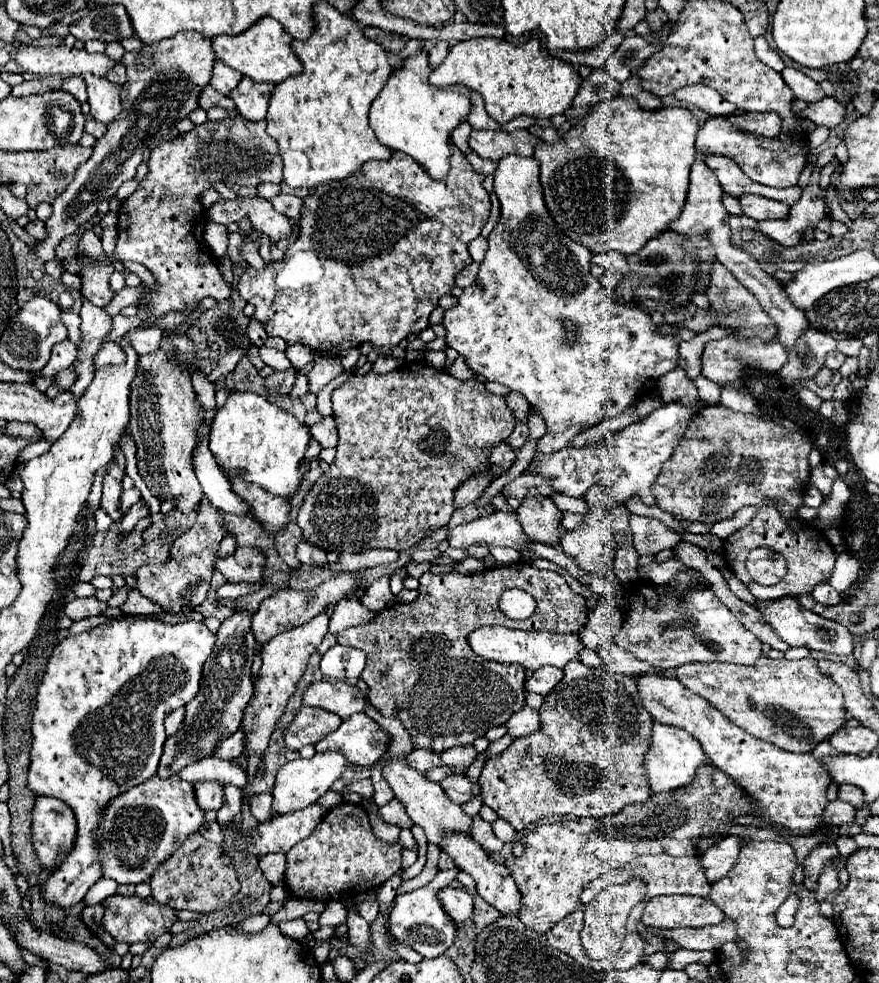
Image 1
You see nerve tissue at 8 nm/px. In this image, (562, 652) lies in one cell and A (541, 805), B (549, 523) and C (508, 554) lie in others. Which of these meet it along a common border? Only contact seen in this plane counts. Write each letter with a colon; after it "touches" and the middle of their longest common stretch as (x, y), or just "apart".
A: touches (568, 661)
B: apart
C: apart

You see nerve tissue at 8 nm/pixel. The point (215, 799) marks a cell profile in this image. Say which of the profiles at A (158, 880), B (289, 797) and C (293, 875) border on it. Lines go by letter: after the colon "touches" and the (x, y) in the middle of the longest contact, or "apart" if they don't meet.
A: apart
B: apart
C: apart

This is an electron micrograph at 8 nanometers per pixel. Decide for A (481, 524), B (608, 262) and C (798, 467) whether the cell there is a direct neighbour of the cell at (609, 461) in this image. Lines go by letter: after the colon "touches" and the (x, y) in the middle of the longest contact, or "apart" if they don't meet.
A: apart
B: apart
C: touches (671, 454)

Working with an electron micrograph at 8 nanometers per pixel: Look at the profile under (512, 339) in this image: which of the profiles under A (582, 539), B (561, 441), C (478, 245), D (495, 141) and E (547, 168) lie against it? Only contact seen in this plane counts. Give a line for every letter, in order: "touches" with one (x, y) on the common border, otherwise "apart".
A: apart
B: touches (565, 430)
C: touches (486, 249)
D: touches (516, 154)
E: touches (552, 215)

